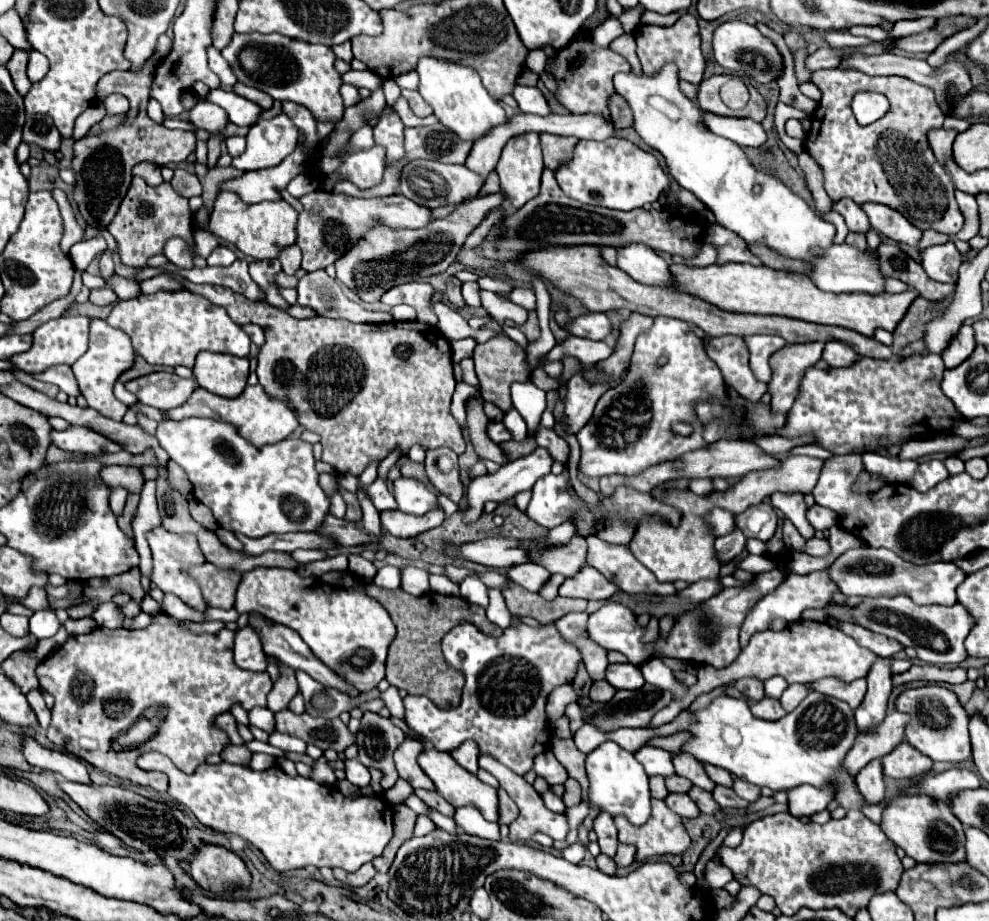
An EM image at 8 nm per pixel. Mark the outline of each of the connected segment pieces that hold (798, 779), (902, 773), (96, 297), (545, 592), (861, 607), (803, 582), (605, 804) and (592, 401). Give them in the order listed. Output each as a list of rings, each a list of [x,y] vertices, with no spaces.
[[[810,692],[790,714],[786,714],[780,720],[768,722],[762,718],[752,716],[748,702],[740,700],[740,698],[732,698],[732,696],[718,696],[712,700],[712,704],[704,710],[694,712],[694,724],[688,728],[688,732],[692,732],[692,740],[684,744],[684,752],[692,754],[696,760],[700,762],[710,762],[714,766],[720,766],[728,772],[732,772],[738,778],[748,780],[750,784],[756,786],[766,786],[770,790],[792,790],[800,784],[810,784],[810,786],[836,786],[836,794],[834,800],[842,806],[842,808],[852,808],[852,806],[870,806],[868,802],[864,802],[864,796],[860,794],[860,790],[856,790],[856,780],[852,778],[852,774],[846,772],[844,766],[844,758],[846,752],[852,748],[852,742],[856,742],[856,720],[854,720],[854,710],[836,698],[828,698],[824,694],[816,694]]]
[[[902,742],[900,746],[896,746],[890,754],[882,758],[882,768],[886,776],[896,778],[896,780],[916,778],[932,770],[932,760],[924,758],[920,750],[912,750],[908,742]]]
[[[110,286],[100,288],[100,290],[92,290],[90,292],[90,302],[98,304],[98,306],[106,306],[106,304],[116,302],[116,294],[114,294],[114,290]]]
[[[552,574],[548,580],[546,580],[546,584],[540,588],[540,596],[542,598],[546,598],[546,600],[554,600],[556,596],[558,596],[558,586],[564,582],[564,576],[562,574]]]
[[[896,596],[890,600],[866,598],[858,606],[854,606],[852,616],[860,626],[876,634],[894,638],[902,646],[912,646],[918,652],[918,658],[928,664],[958,664],[968,656],[964,648],[964,638],[972,628],[972,618],[958,602],[954,606],[940,606],[940,604],[918,606],[906,596]]]
[[[828,568],[818,570],[818,572],[810,572],[810,574],[788,574],[786,580],[778,586],[778,590],[774,590],[772,594],[764,596],[746,616],[742,628],[740,628],[740,648],[744,648],[748,644],[748,638],[756,632],[764,632],[770,628],[770,622],[776,618],[782,618],[786,622],[794,622],[800,620],[800,614],[804,608],[822,608],[828,606],[832,602],[832,596],[840,592],[836,590],[836,584],[832,582],[832,578],[828,578]]]
[[[606,740],[604,744],[600,744],[596,750],[592,750],[588,754],[586,772],[588,772],[588,780],[590,780],[588,800],[566,810],[572,832],[576,832],[578,824],[588,816],[590,808],[600,808],[602,812],[608,812],[610,816],[624,814],[628,818],[628,822],[632,822],[634,826],[642,826],[650,818],[648,776],[646,776],[644,768],[640,766],[640,762],[634,758],[632,752],[620,748],[612,740]]]
[[[574,374],[568,380],[568,398],[564,402],[566,406],[564,418],[570,432],[576,434],[588,422],[598,398],[606,390],[608,388],[604,386],[604,382],[600,382],[600,386],[588,386],[588,382],[584,382],[584,378],[580,378],[578,374]]]

